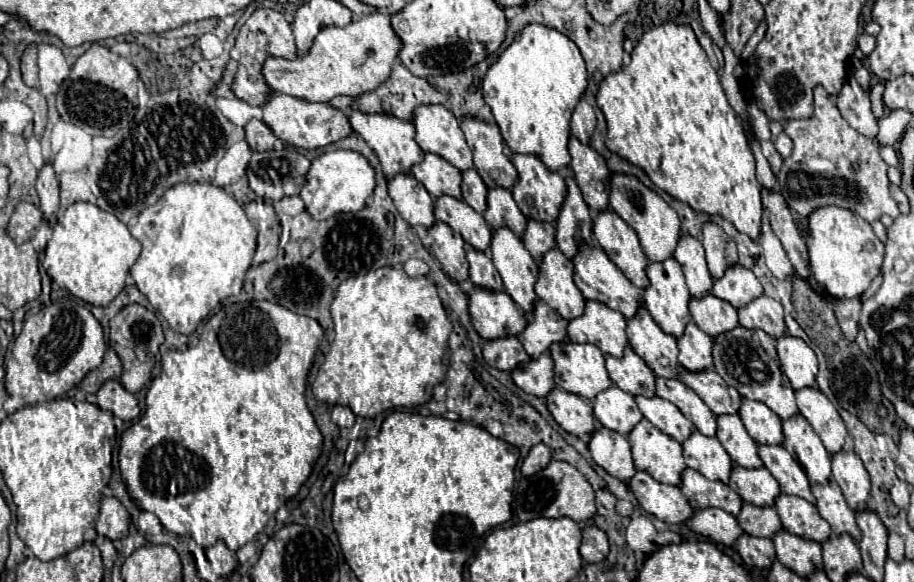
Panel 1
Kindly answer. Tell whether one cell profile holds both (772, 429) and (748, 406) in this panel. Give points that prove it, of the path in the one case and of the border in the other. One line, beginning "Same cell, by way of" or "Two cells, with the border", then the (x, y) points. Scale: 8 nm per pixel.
Same cell, by way of (751, 425)

